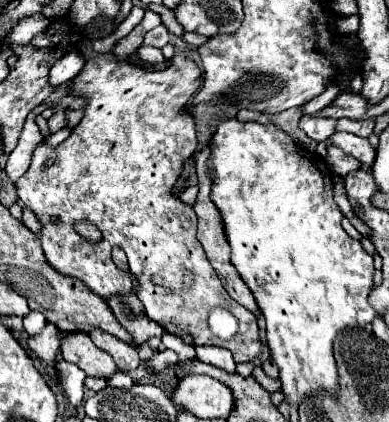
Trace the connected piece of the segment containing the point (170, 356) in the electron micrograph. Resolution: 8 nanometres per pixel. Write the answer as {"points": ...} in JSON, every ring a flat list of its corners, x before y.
{"points":[[163,350,163,352,157,352,151,362,147,362,147,368,149,368,151,372,161,372,161,370,165,370,167,366,173,366,175,362,177,362,177,354,171,352,171,350]]}

